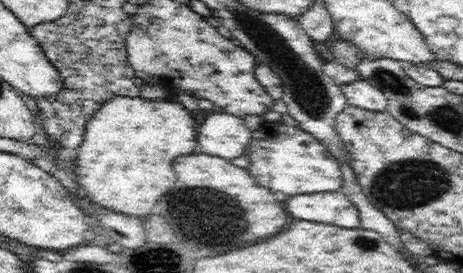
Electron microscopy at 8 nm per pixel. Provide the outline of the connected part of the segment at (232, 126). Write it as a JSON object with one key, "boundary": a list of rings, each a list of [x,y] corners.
{"boundary":[[[225,111],[211,113],[204,120],[197,136],[203,152],[228,161],[244,153],[252,131],[243,118]]]}

